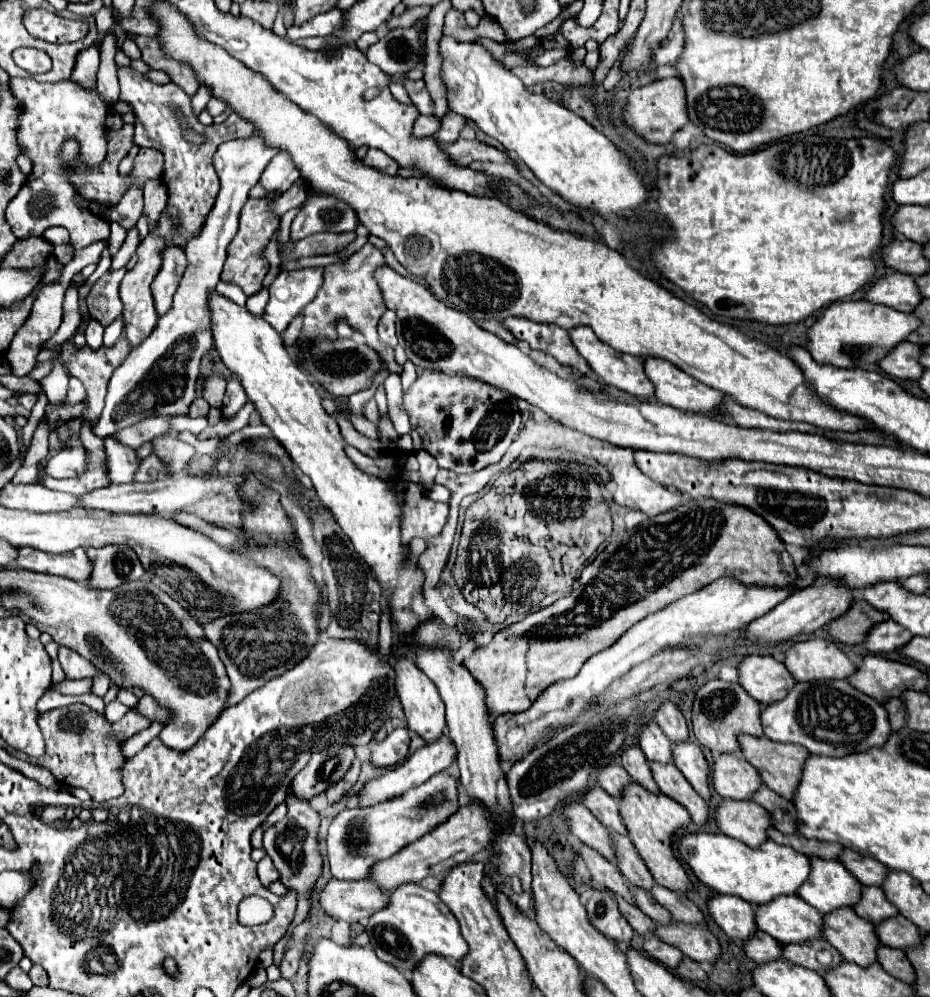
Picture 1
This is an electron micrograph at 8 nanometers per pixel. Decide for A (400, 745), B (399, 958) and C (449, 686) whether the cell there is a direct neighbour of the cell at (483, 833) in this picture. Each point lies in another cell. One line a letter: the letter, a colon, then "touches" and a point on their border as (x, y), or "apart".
A: apart
B: touches (404, 883)
C: touches (481, 805)

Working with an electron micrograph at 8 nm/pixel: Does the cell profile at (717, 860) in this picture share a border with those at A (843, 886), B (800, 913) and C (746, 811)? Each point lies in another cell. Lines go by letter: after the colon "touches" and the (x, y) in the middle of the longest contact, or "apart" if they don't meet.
A: touches (807, 876)
B: touches (777, 898)
C: touches (742, 841)

